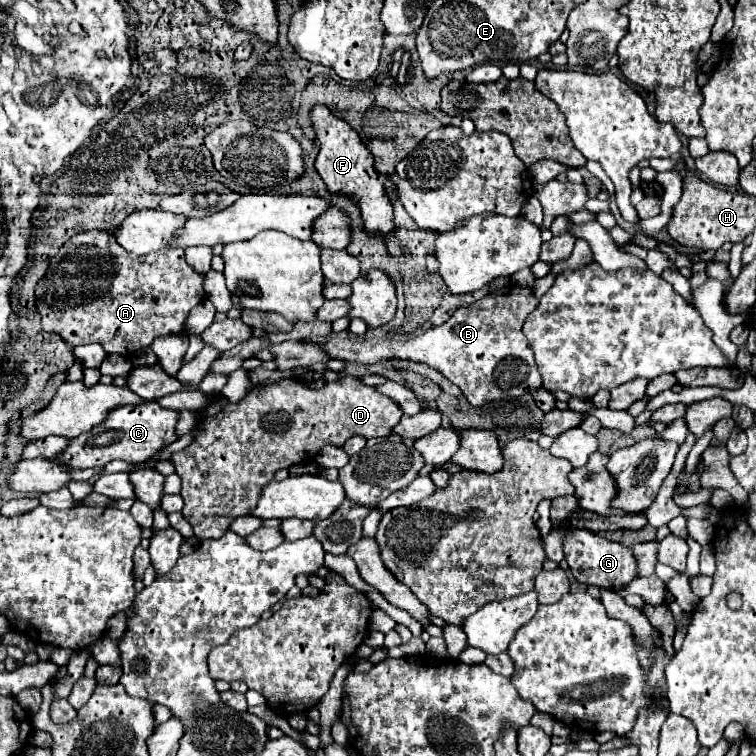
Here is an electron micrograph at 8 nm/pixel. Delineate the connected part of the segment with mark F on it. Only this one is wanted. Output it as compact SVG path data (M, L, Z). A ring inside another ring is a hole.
M313 104L309 118L313 122L313 130L319 142L319 154L315 160L315 168L319 176L323 178L325 186L329 188L329 192L345 192L353 196L353 200L357 200L357 206L363 212L365 228L369 228L369 232L379 232L381 236L391 234L395 228L391 222L393 208L385 196L383 184L377 180L377 170L373 168L373 156L365 148L357 132L347 122L337 118L325 104Z

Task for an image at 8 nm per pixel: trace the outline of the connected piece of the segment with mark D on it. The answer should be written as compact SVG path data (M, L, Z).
M341 374L337 382L325 382L319 390L309 388L297 378L283 378L275 384L253 386L239 404L231 404L223 396L213 398L203 412L203 420L199 422L201 432L197 432L193 444L171 458L175 472L183 480L183 516L189 520L199 540L221 538L235 518L255 510L261 490L273 480L273 474L279 468L313 460L325 446L343 446L351 436L389 436L401 418L403 410L397 402L381 394L375 386L367 386L361 378L349 374Z

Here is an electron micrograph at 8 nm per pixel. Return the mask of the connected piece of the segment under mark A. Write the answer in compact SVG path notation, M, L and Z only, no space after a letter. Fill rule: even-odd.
M85 230L67 240L57 256L51 258L45 278L35 288L37 310L43 318L43 330L59 334L67 344L81 346L97 342L111 354L131 356L131 352L151 346L157 336L183 334L185 320L203 298L203 274L195 272L183 256L181 248L169 248L169 252L135 256L125 252L117 244L115 232Z

